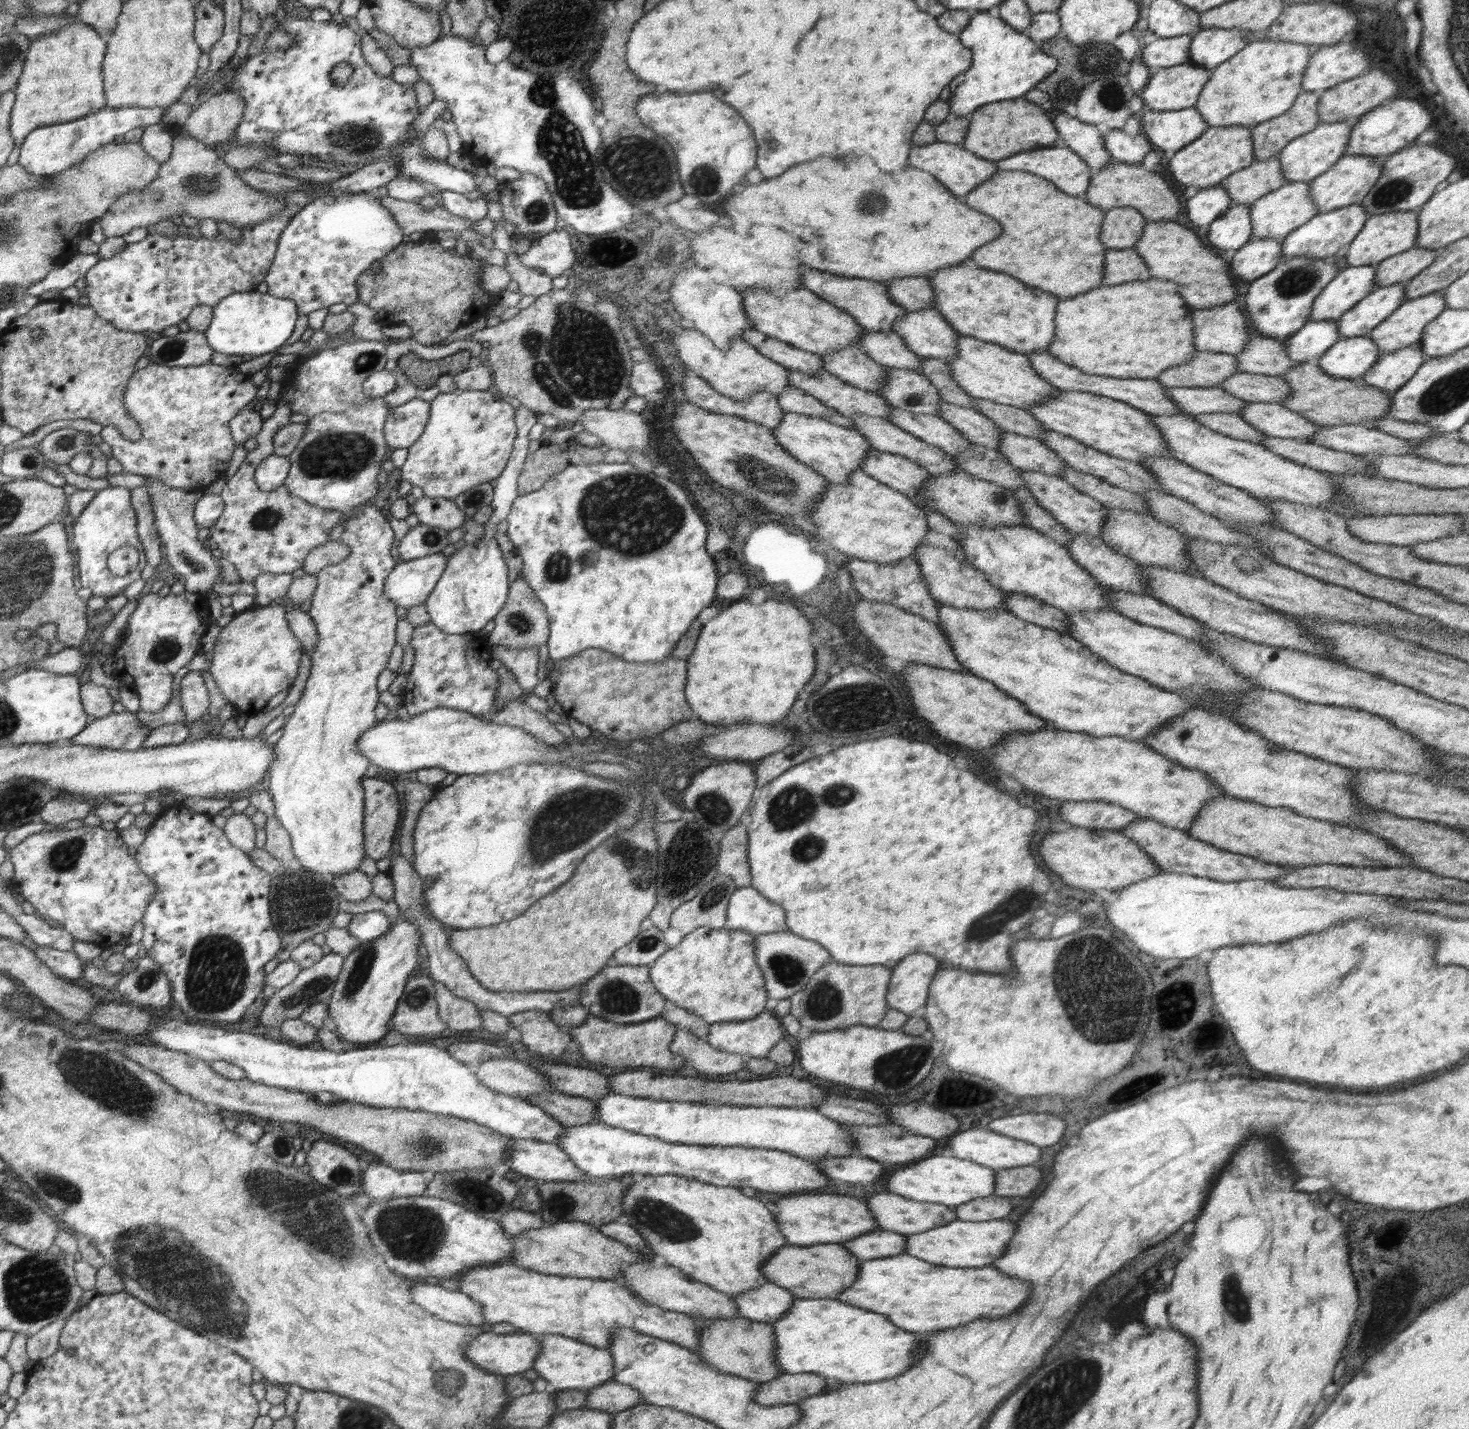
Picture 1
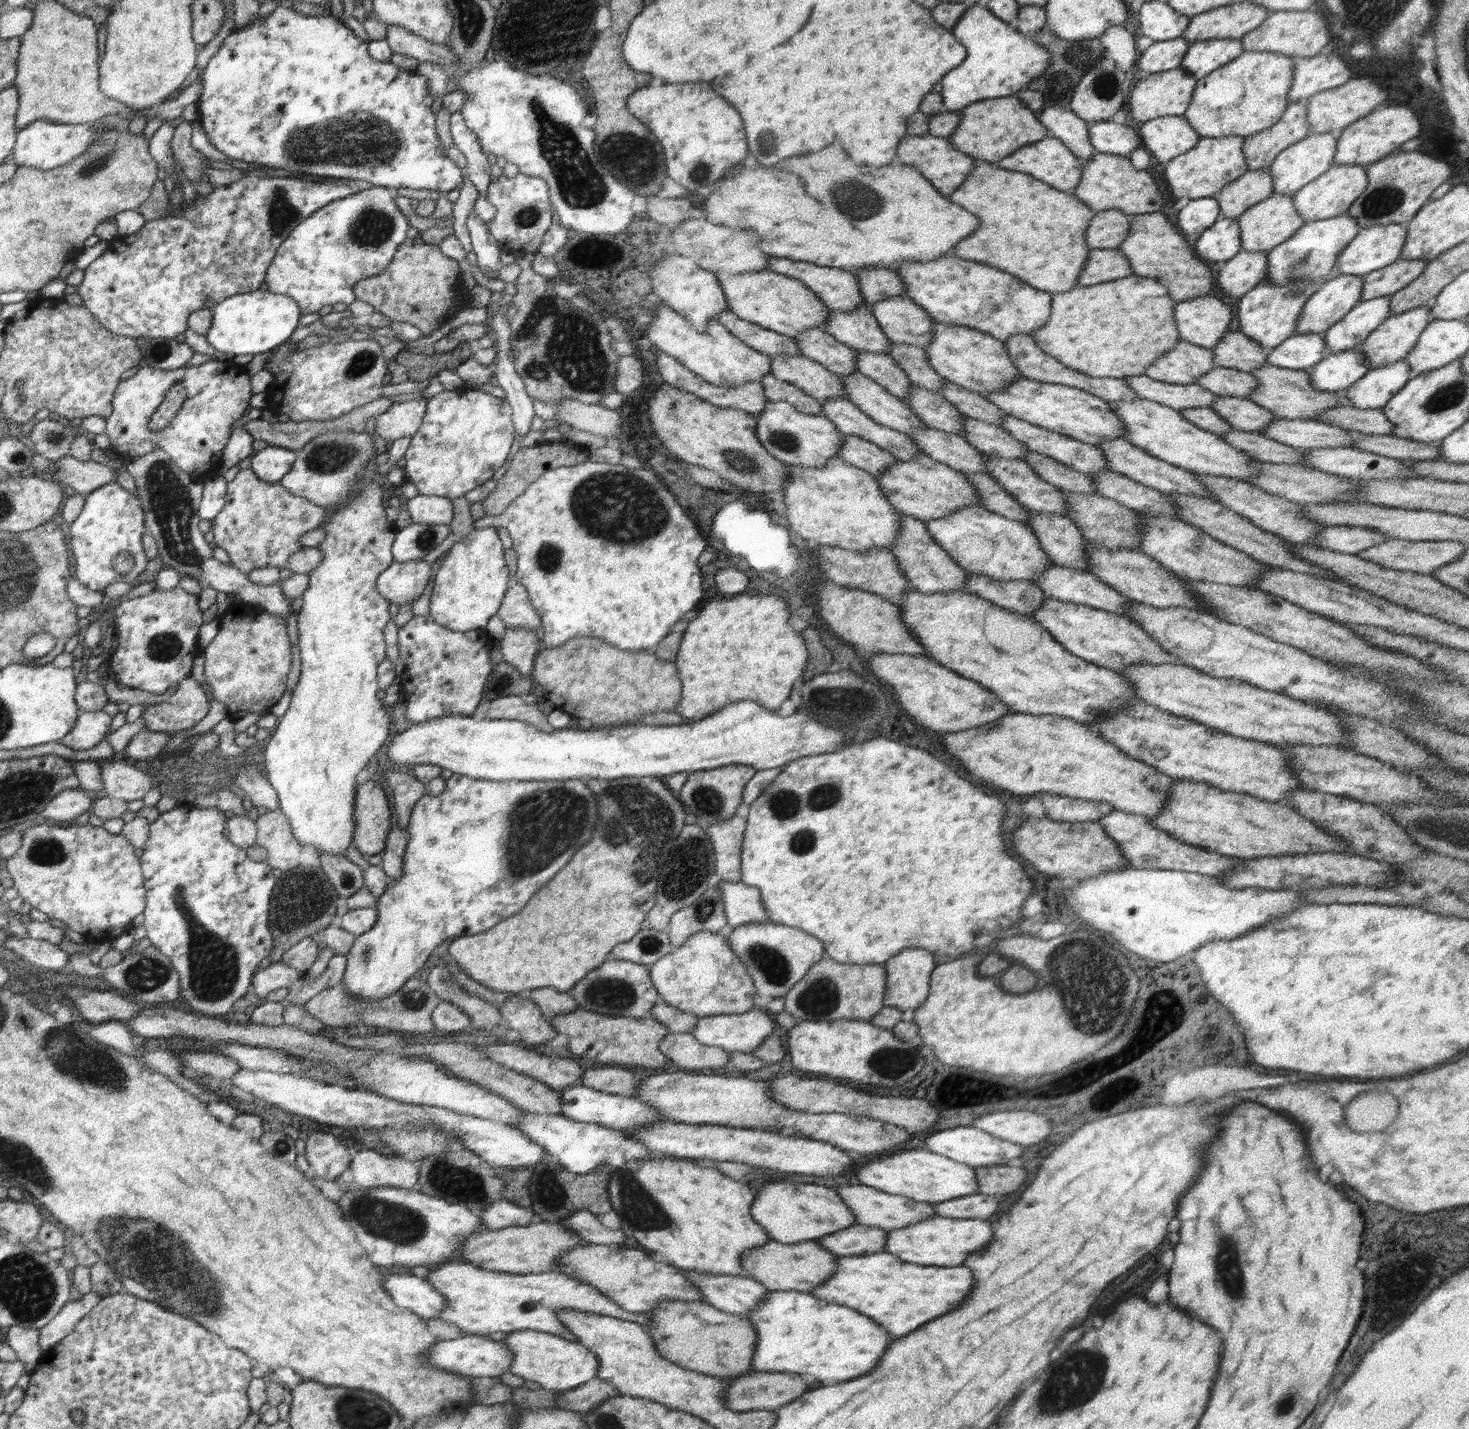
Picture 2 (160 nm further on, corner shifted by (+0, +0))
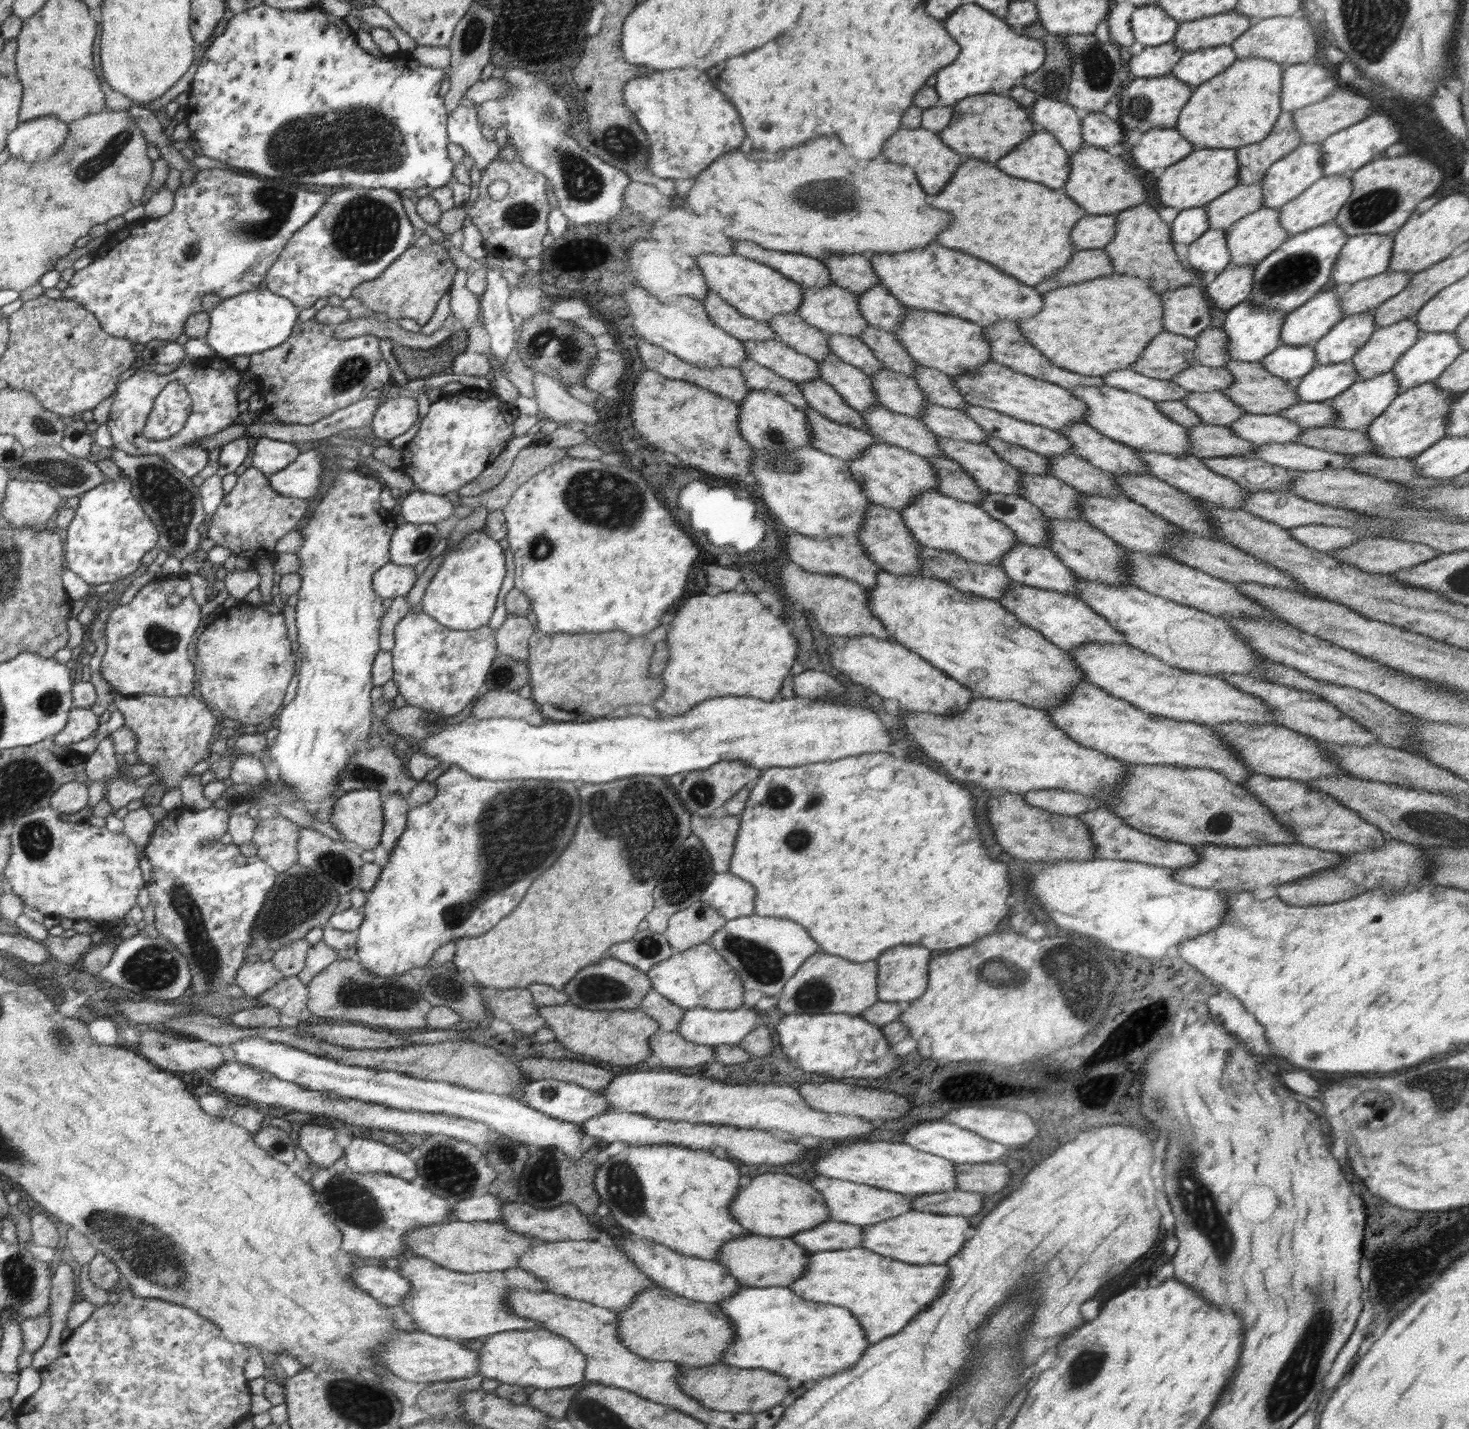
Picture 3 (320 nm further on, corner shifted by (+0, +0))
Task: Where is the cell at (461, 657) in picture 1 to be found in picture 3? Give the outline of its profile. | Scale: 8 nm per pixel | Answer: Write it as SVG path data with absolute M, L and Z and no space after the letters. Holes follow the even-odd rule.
M427 613L406 614L395 628L395 643L391 650L393 656L394 675L392 679L398 692L409 705L417 706L429 713L444 716L454 716L470 706L477 692L486 682L488 672L496 658L496 642L494 630L489 625L472 630L456 630L440 624Z

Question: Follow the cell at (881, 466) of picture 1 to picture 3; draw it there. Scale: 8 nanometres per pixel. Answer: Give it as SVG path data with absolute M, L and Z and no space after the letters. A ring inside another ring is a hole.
M804 410L811 425L811 446L849 461L875 443L873 436L859 428L824 418L817 410Z

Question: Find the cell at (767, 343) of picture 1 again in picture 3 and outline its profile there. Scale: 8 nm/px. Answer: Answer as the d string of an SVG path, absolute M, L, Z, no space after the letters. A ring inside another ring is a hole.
M708 291L702 302L707 309L708 316L720 328L727 330L732 336L741 341L765 341L777 339L775 331L766 321L744 316L736 307L728 304L714 291Z

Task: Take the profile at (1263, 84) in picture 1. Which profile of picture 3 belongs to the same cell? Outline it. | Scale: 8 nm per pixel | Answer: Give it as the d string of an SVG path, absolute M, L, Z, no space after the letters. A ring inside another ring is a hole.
M1268 58L1236 60L1226 71L1193 90L1175 128L1196 149L1239 149L1264 140L1282 112L1280 96L1284 69Z

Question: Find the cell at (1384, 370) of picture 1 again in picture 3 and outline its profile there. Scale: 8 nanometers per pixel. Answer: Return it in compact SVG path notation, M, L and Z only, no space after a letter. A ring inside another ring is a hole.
M1391 370L1376 376L1376 378L1357 380L1350 388L1331 399L1331 406L1337 414L1333 426L1344 430L1365 429L1390 406L1398 393L1400 393L1400 387Z

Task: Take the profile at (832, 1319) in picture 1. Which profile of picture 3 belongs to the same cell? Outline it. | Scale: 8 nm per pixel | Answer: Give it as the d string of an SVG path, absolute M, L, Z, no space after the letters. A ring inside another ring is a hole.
M744 1285L731 1297L721 1300L719 1306L735 1325L735 1339L726 1347L721 1362L744 1369L756 1367L770 1370L786 1376L794 1387L802 1384L811 1385L824 1377L848 1370L869 1347L864 1329L848 1308L804 1300L803 1297L796 1296L789 1286L756 1288Z

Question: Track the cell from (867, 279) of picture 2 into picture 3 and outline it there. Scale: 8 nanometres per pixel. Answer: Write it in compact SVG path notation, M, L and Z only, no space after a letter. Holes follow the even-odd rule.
M864 254L832 255L822 257L821 260L831 273L833 284L848 289L856 295L880 285L868 256Z

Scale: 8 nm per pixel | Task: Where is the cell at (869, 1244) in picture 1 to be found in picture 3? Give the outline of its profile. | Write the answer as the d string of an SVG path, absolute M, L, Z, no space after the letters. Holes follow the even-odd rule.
M830 1219L790 1238L812 1253L844 1250L844 1248L860 1247L863 1227Z

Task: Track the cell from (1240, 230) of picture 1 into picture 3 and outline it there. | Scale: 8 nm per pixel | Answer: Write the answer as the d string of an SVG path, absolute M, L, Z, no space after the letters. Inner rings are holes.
M1209 228L1198 240L1187 245L1188 266L1200 277L1209 271L1215 271L1218 275L1230 264L1226 232L1222 228Z

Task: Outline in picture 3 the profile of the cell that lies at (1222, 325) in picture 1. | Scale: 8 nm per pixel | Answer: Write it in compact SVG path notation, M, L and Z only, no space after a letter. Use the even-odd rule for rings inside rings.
M1200 283L1175 288L1161 294L1163 302L1164 331L1195 339L1205 328L1210 327L1210 304L1204 296Z

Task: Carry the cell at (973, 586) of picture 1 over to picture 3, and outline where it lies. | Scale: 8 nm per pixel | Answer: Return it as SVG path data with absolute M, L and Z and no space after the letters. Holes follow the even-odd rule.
M870 503L865 510L857 538L872 563L880 565L882 570L896 574L896 576L925 576L924 567L920 563L922 545L912 537L912 533L908 531L898 510Z

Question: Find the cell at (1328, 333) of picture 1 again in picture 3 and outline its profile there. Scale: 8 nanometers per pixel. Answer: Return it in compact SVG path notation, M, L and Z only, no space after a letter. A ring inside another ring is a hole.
M1281 344L1260 360L1263 367L1278 378L1296 380L1308 374L1317 364L1312 346Z

